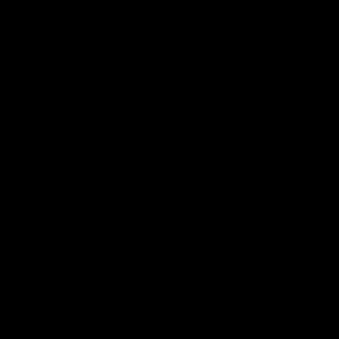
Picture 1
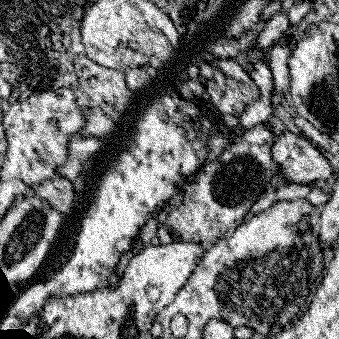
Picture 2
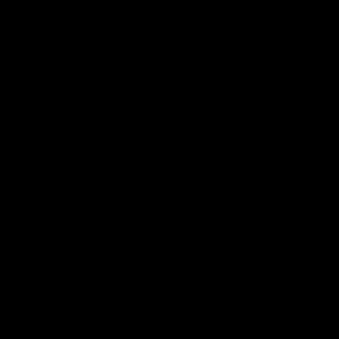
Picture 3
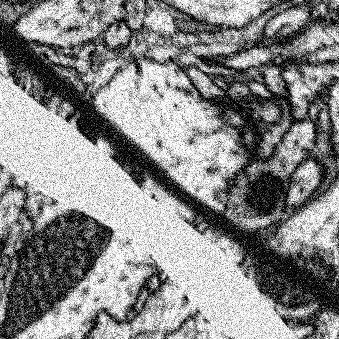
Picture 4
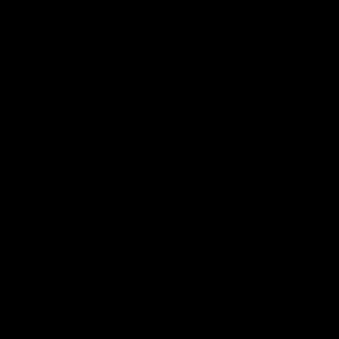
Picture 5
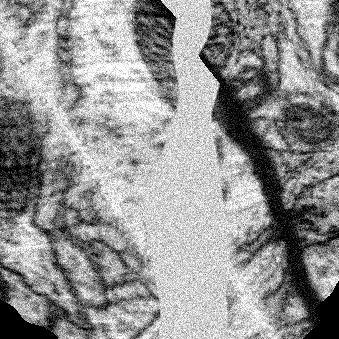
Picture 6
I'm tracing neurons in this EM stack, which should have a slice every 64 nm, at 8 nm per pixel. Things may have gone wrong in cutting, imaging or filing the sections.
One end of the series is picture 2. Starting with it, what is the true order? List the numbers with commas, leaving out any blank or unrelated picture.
2, 4, 6

